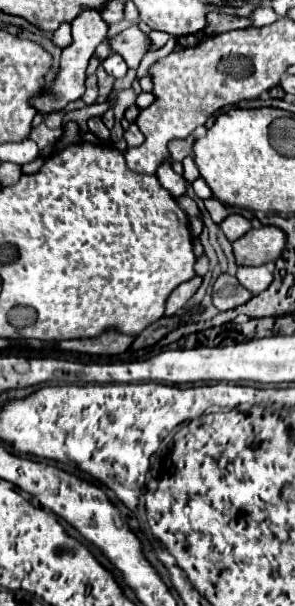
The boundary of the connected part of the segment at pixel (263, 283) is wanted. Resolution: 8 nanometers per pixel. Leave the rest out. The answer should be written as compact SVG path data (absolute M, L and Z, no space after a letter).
M259 265L259 267L239 267L239 271L237 271L235 277L253 295L259 295L261 291L265 291L271 285L271 281L273 281L273 273L267 269L267 265Z

